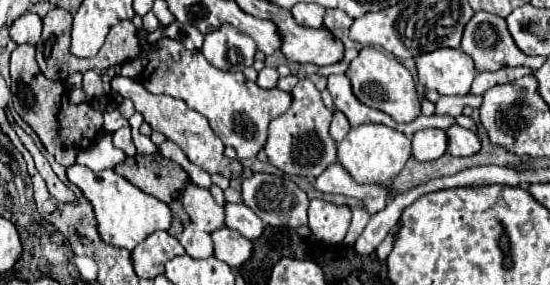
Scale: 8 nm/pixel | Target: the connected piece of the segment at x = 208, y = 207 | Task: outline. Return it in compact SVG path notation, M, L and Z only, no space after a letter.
M190 178L186 180L184 188L180 190L182 204L190 220L202 228L204 232L214 232L224 226L224 212L222 206L218 206L210 194L210 190L196 186Z

